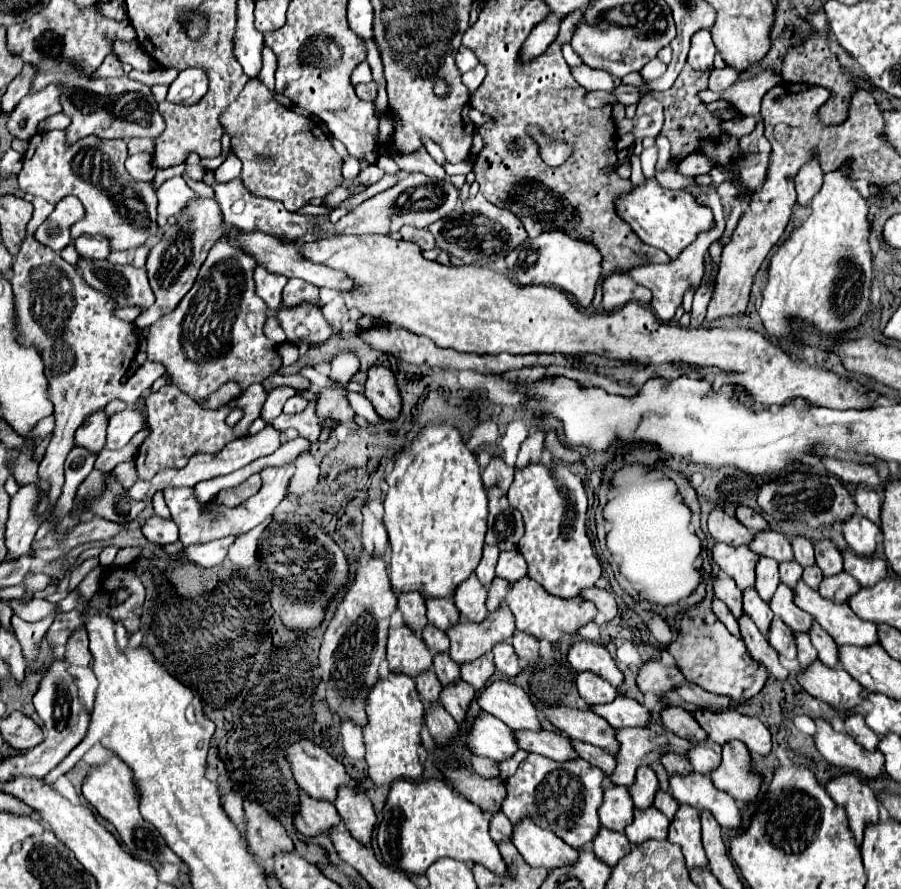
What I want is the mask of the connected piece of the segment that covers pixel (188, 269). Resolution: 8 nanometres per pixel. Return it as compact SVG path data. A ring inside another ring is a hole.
M196 197L188 201L188 205L182 209L182 215L178 221L170 227L166 227L160 235L160 241L150 249L146 269L150 277L152 291L156 295L156 303L148 307L138 319L136 325L152 325L156 323L164 313L170 313L176 309L176 305L182 301L182 297L192 289L194 279L200 271L200 265L204 263L210 247L222 237L222 211L216 199Z

